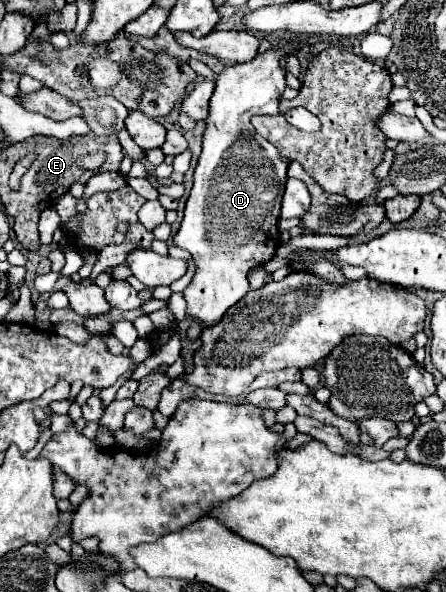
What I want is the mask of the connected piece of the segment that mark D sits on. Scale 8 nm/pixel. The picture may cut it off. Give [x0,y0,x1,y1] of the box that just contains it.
[174,41,296,327]

